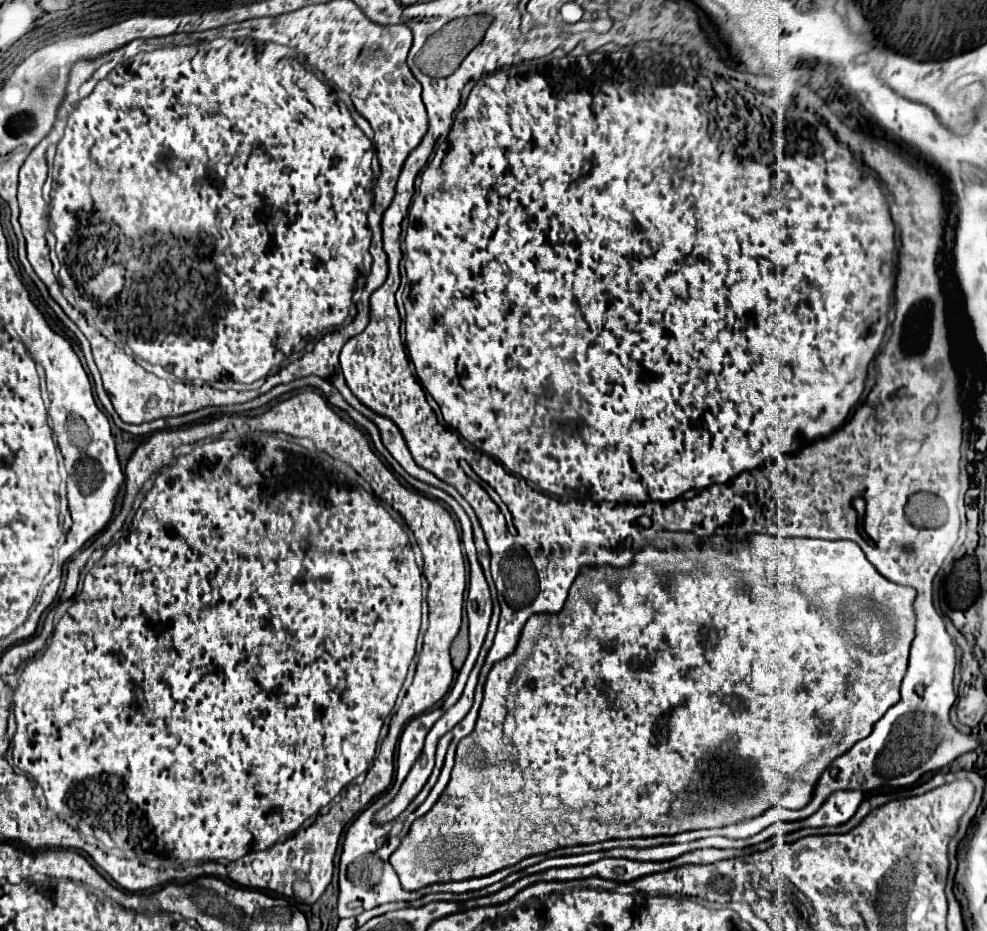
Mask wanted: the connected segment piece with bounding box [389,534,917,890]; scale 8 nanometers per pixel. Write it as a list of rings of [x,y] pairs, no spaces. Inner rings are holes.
[[[749,534],[749,536],[711,536],[711,538],[701,538],[695,544],[687,546],[687,548],[657,548],[653,544],[647,544],[643,548],[639,548],[633,556],[633,562],[625,568],[615,568],[615,566],[585,566],[581,568],[579,576],[575,578],[567,602],[563,606],[561,612],[557,614],[533,614],[523,630],[521,630],[521,638],[519,644],[515,648],[513,654],[509,654],[507,658],[499,660],[493,670],[487,676],[485,682],[485,696],[483,696],[483,704],[479,708],[479,718],[475,724],[475,730],[465,736],[459,746],[457,746],[457,756],[455,756],[455,766],[451,772],[451,780],[445,788],[445,792],[439,796],[437,804],[421,818],[417,818],[409,830],[409,834],[405,836],[405,840],[401,840],[401,846],[391,854],[389,862],[393,864],[393,868],[399,874],[401,886],[405,886],[405,890],[419,890],[427,884],[435,884],[435,882],[451,882],[451,880],[469,880],[469,878],[479,878],[479,876],[489,876],[497,870],[515,866],[517,862],[521,862],[527,856],[533,854],[547,854],[551,850],[557,848],[565,848],[565,846],[579,846],[579,844],[595,844],[595,842],[603,842],[603,840],[613,840],[613,838],[651,838],[651,836],[673,836],[673,834],[681,834],[681,832],[689,832],[689,830],[701,830],[701,828],[721,828],[721,826],[729,826],[729,824],[737,824],[749,818],[757,816],[757,770],[761,770],[761,778],[765,778],[765,774],[781,774],[781,778],[789,778],[789,806],[801,806],[805,808],[805,802],[809,802],[809,794],[813,794],[813,786],[817,786],[821,774],[829,768],[829,764],[839,758],[841,754],[845,754],[855,742],[863,740],[869,736],[869,732],[873,730],[875,722],[893,706],[899,702],[899,686],[901,680],[905,676],[907,670],[907,656],[909,656],[909,646],[915,638],[915,596],[917,592],[911,586],[903,586],[903,584],[895,584],[887,578],[883,578],[873,566],[871,562],[865,558],[863,550],[849,540],[815,540],[815,538],[779,538],[779,536],[767,536],[767,534]],[[857,616],[863,616],[863,638],[859,638],[861,630],[857,628]],[[511,720],[509,730],[505,728],[505,722]]]

